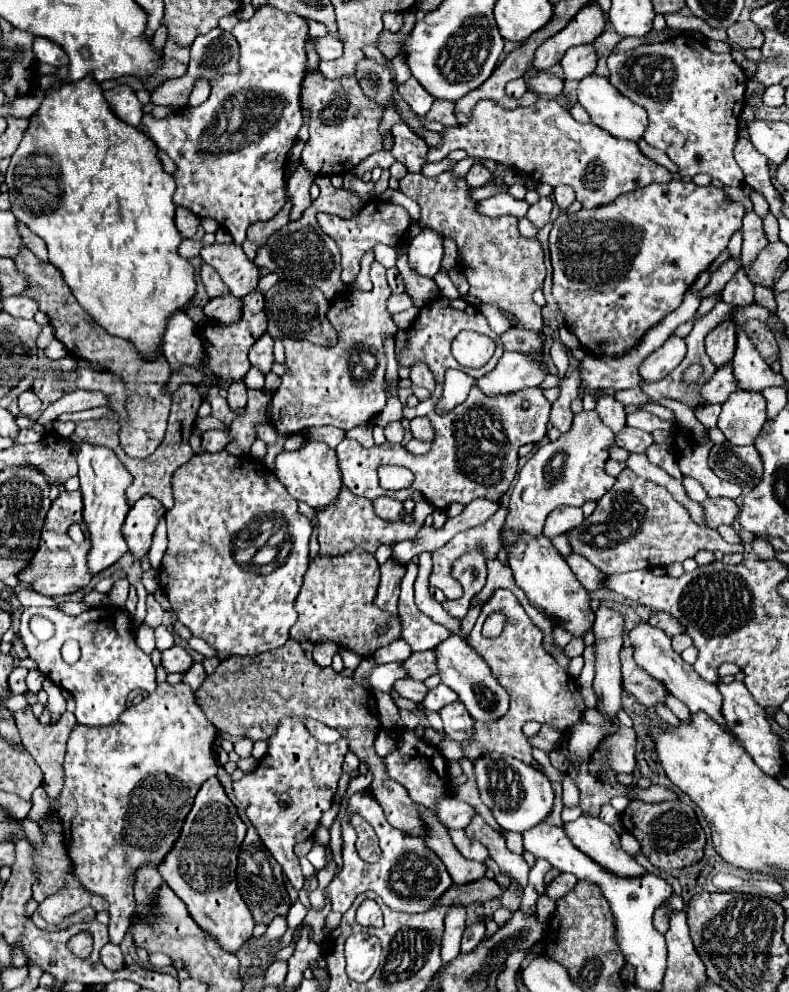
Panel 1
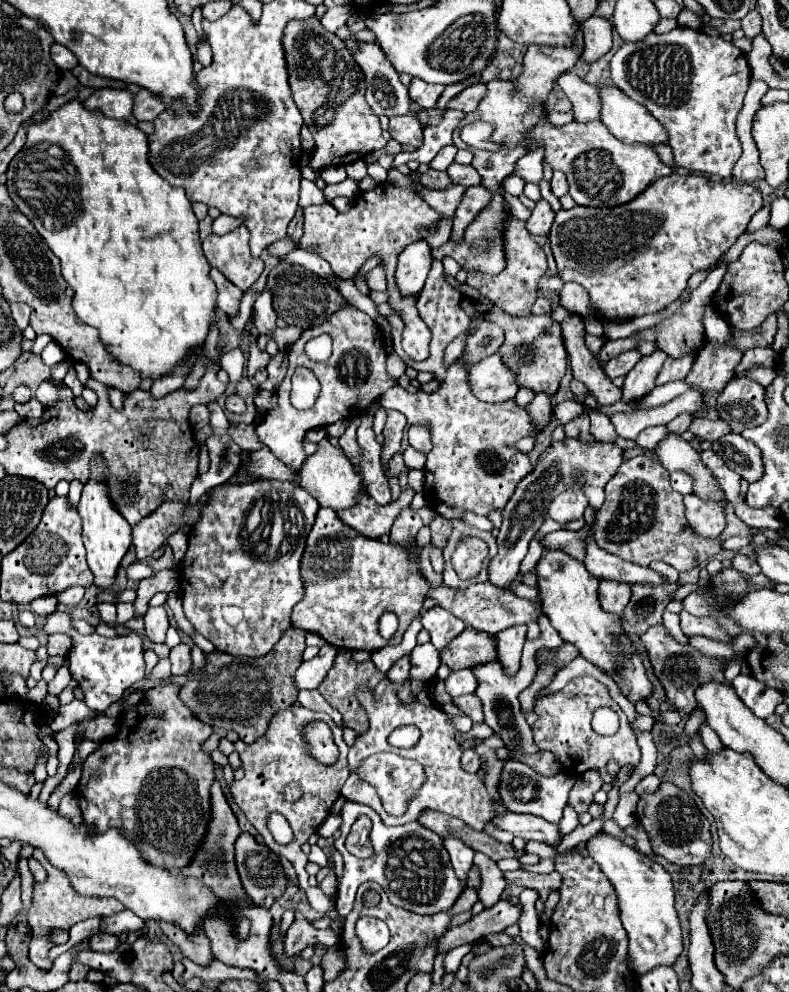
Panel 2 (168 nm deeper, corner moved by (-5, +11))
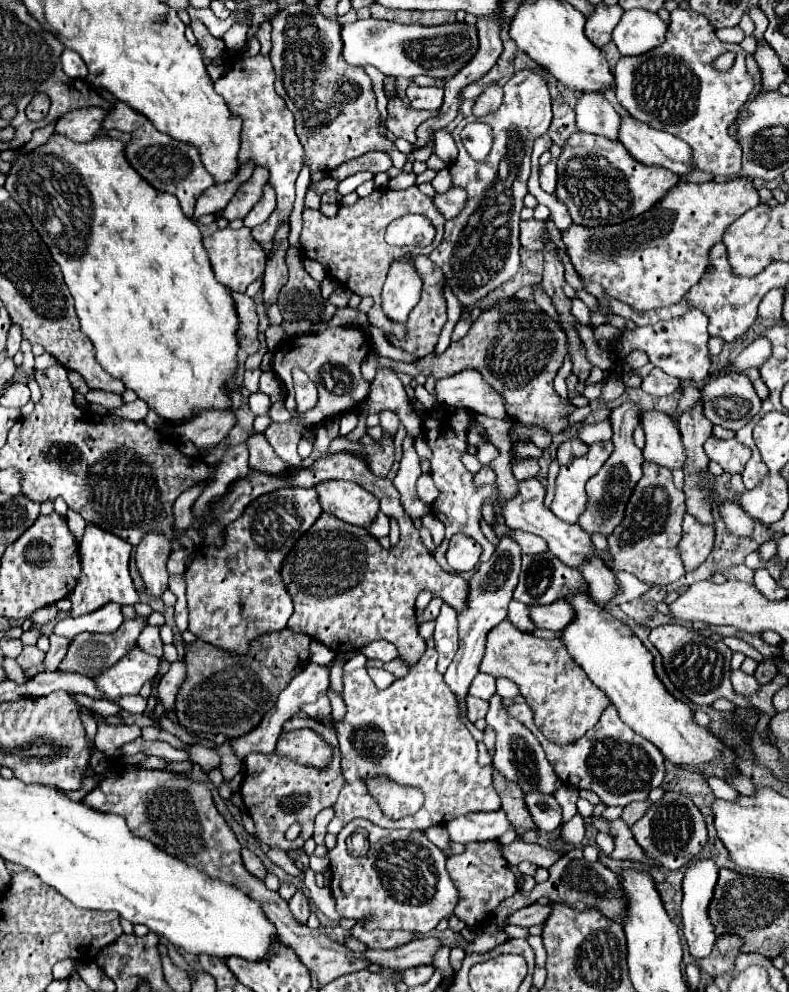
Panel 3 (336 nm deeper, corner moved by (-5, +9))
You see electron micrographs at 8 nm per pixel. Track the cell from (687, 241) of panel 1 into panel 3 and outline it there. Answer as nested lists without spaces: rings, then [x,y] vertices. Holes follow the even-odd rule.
[[[744,176],[706,184],[680,182],[662,202],[638,218],[594,230],[572,224],[562,234],[562,240],[582,278],[606,286],[612,298],[632,306],[636,312],[648,312],[680,302],[686,290],[704,274],[706,250],[722,240],[726,226],[758,204],[760,196],[752,180]]]

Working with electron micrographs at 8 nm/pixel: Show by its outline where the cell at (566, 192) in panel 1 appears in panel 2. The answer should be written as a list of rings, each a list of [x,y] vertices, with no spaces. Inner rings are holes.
[[[554,172],[554,178],[552,178],[552,194],[556,194],[558,198],[560,196],[564,196],[564,194],[568,194],[568,180],[566,180],[566,176],[562,174],[562,172]]]

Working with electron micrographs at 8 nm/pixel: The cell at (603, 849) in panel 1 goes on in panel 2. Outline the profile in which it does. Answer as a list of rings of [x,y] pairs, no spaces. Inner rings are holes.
[[[600,830],[586,842],[590,858],[602,868],[618,894],[620,918],[630,938],[630,966],[636,974],[646,974],[658,964],[674,964],[682,952],[680,922],[674,910],[674,890],[670,874],[652,858],[626,846],[622,840]]]

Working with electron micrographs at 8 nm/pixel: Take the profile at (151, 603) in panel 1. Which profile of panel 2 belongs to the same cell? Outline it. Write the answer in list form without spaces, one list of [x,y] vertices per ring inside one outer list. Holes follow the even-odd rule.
[[[150,606],[146,616],[144,616],[144,628],[146,628],[146,638],[150,642],[164,642],[166,630],[168,630],[168,616],[164,606]]]

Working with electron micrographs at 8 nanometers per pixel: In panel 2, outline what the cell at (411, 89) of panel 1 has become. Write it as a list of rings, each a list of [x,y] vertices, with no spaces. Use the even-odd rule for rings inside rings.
[[[412,78],[412,82],[410,82],[410,96],[422,108],[432,108],[438,102],[442,92],[444,92],[444,86],[440,86],[440,84],[428,84],[420,78]]]

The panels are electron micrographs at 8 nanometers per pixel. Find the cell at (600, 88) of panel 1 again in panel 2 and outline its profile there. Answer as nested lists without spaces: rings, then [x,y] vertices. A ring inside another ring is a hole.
[[[602,84],[598,96],[602,106],[602,122],[618,140],[626,144],[666,142],[666,132],[662,124],[642,104],[626,96],[620,88]]]

